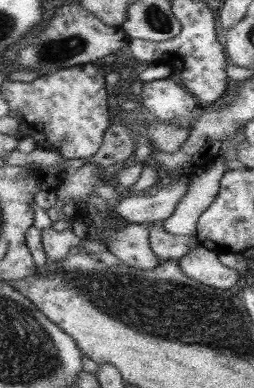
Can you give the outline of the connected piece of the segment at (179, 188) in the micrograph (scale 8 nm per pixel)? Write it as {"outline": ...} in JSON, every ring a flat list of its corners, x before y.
{"outline":[[190,175,179,176,155,195,147,193,142,196,122,198,117,207,112,208,112,212,115,212,121,220,140,225,164,221,174,213,175,206,186,195,189,181]]}

